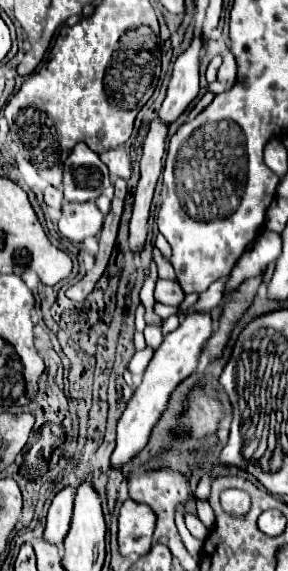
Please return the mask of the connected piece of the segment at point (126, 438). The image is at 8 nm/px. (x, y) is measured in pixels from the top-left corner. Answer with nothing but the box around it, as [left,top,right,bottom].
[111,314,213,466]

